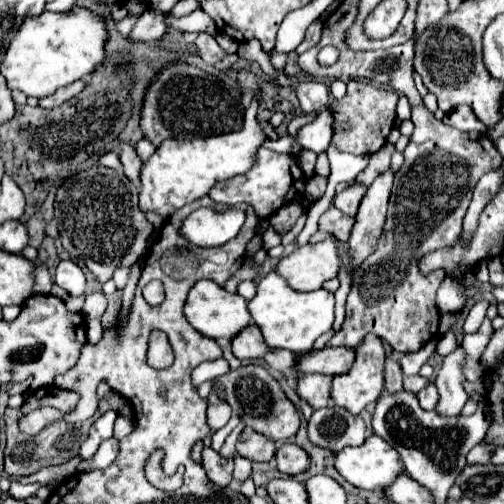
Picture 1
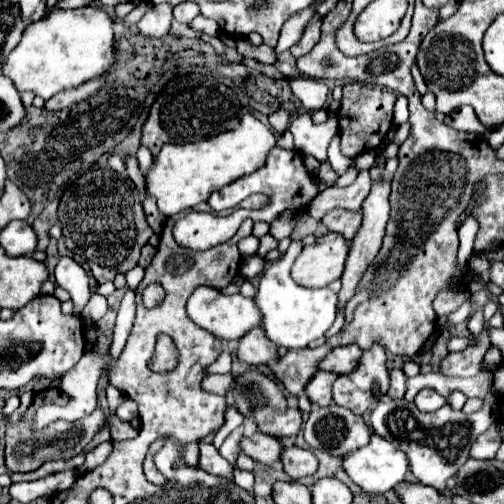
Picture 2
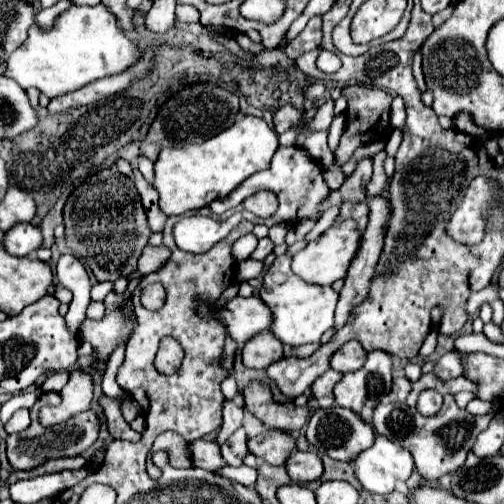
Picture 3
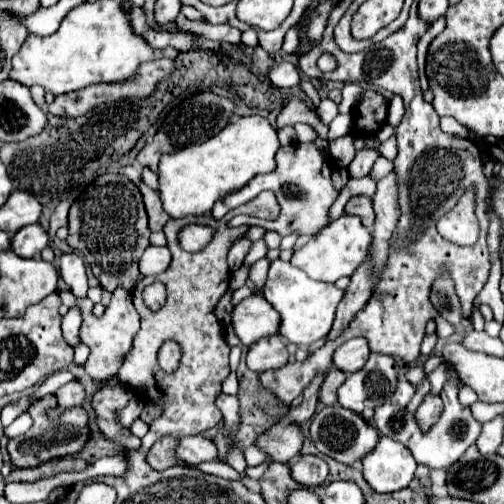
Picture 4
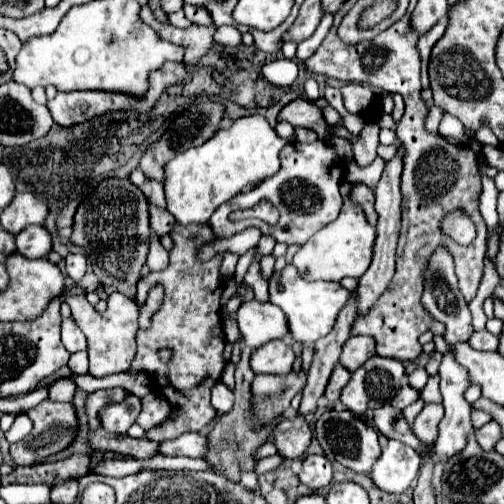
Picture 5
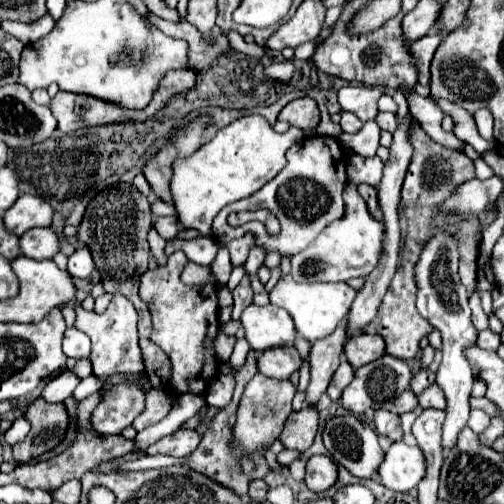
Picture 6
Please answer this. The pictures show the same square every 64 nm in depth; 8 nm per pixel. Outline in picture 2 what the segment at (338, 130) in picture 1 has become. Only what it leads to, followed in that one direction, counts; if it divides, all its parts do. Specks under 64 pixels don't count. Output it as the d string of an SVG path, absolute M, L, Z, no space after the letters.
M360 82L344 84L344 96L338 110L338 134L344 156L358 156L362 152L376 150L386 140L394 124L394 102L396 94L384 88L372 88Z

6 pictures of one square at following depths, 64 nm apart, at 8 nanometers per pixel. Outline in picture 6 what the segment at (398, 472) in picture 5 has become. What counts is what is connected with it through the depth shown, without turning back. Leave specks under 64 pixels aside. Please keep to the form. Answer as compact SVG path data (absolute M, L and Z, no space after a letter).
M394 442L378 468L382 484L394 492L408 492L424 478L424 454L416 444Z

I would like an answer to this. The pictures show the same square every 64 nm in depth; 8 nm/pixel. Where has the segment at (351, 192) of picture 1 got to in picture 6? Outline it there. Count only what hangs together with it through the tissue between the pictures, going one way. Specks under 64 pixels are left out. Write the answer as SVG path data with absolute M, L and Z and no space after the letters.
M374 120L370 122L364 122L362 130L356 132L356 134L342 134L338 138L344 146L350 146L358 156L364 156L364 158L372 158L376 154L376 148L380 146L378 140L380 140L380 128Z

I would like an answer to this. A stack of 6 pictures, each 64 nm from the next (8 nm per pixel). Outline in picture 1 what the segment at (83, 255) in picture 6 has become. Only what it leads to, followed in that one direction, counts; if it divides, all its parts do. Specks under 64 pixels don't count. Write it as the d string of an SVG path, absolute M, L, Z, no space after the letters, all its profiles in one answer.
M60 260L54 274L54 282L72 296L84 294L84 284L86 284L84 272L70 260Z

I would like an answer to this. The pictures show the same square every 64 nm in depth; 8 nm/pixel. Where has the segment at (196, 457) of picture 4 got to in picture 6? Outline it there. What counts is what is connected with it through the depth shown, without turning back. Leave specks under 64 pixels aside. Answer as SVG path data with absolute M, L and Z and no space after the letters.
M178 430L170 436L160 438L156 444L148 446L146 454L168 454L168 456L190 456L198 444L200 444L202 436L194 430Z

